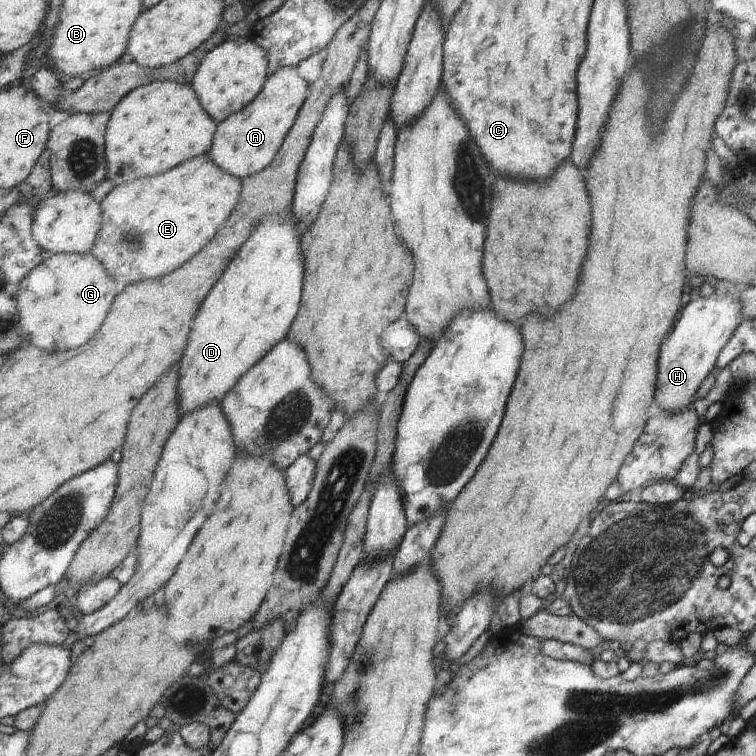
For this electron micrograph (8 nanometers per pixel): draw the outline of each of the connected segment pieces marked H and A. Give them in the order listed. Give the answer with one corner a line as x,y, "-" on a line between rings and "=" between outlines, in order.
724,288
723,296
713,293
709,297
698,297
680,311
677,322
659,346
657,364
655,364
655,390
653,402
658,410
681,412
696,403
695,392
703,378
715,367
719,351
727,344
741,320
741,302
739,297
=
287,66
270,75
262,92
249,106
218,123
214,145
209,151
211,160
241,181
265,170
278,157
309,94
310,85
299,76
297,66

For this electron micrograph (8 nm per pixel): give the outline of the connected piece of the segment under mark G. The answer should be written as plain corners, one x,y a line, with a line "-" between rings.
57,253
45,259
21,282
19,318
13,327
25,340
22,346
37,346
45,352
73,350
95,338
115,296
115,282
93,254

